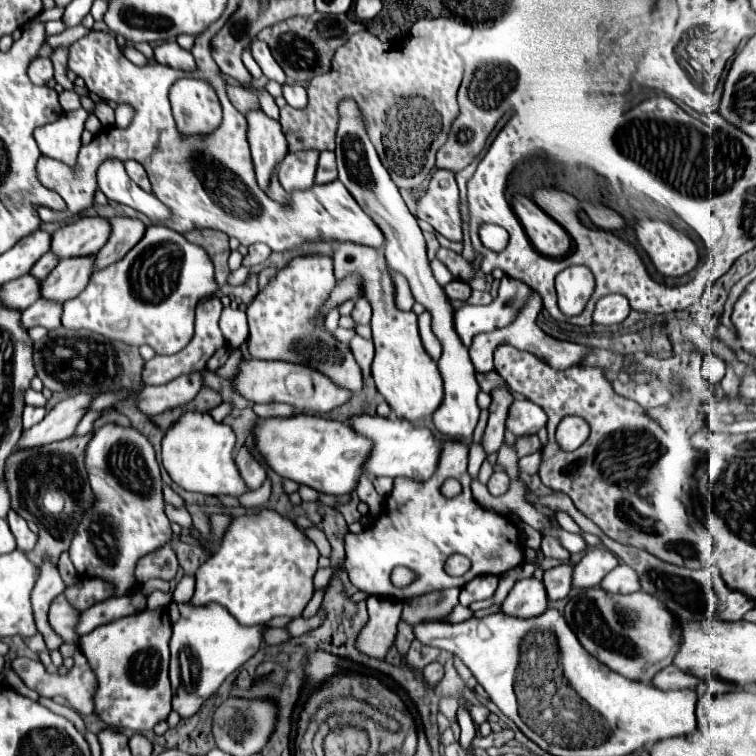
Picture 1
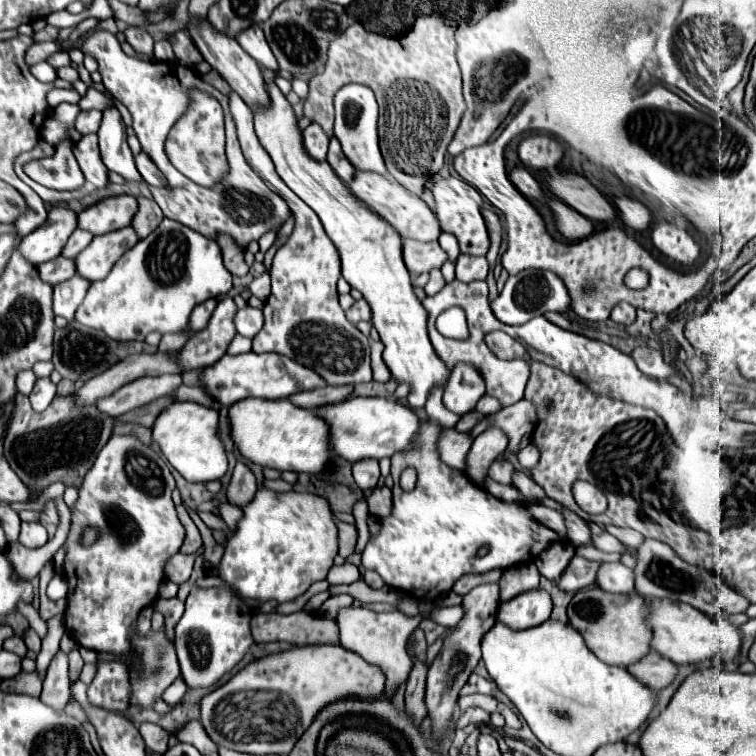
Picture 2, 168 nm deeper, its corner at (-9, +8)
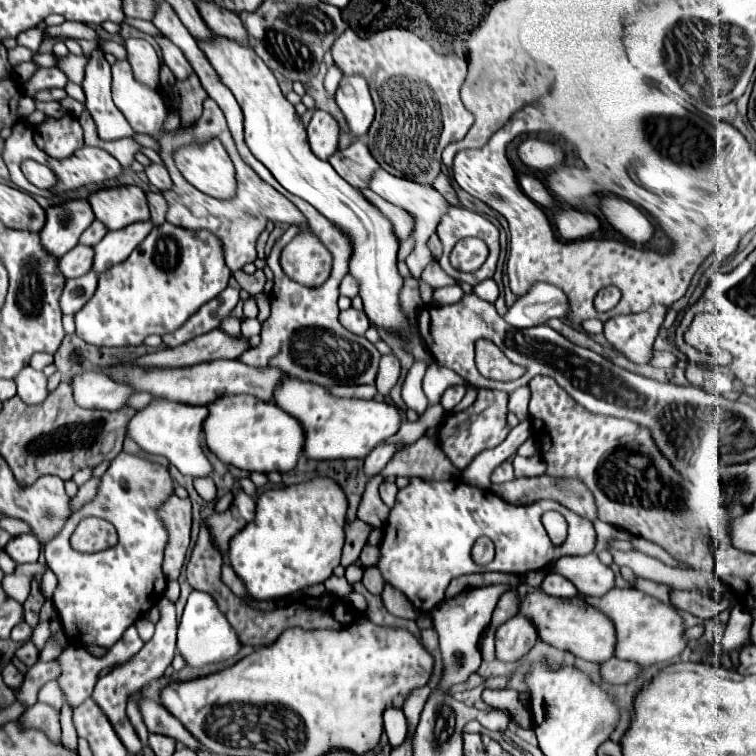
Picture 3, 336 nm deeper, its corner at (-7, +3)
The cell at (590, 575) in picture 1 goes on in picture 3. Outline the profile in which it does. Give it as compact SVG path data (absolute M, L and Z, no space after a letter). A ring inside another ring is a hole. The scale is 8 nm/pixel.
M547 574L541 582L541 590L549 596L557 596L557 598L573 598L577 596L577 588L563 576L559 574Z

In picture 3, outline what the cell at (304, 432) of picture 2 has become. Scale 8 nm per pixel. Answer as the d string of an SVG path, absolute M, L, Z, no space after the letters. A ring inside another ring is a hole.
M221 396L221 400L215 400L209 408L209 416L205 418L203 432L205 432L205 442L207 448L225 464L231 464L235 468L247 470L247 472L289 472L297 466L297 460L303 452L303 440L305 432L301 424L283 412L279 406L257 400L255 396Z

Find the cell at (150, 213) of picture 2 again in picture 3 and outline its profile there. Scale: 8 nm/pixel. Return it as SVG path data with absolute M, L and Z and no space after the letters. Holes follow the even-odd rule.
M147 192L147 200L149 200L153 224L161 226L165 222L165 214L167 214L167 200L163 198L161 192Z

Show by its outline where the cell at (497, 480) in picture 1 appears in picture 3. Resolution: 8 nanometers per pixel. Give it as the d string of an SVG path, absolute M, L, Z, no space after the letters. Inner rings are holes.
M511 460L503 462L501 466L497 466L497 468L493 470L493 474L491 474L491 482L493 482L493 484L503 484L503 482L509 482L509 480L513 480L513 478L515 478L515 474L513 474L513 464L511 464Z

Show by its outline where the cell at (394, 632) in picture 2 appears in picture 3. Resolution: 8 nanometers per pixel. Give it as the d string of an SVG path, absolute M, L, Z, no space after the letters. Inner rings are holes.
M397 708L385 710L385 732L391 748L401 746L401 742L407 736L407 720L403 716L403 710L397 710Z

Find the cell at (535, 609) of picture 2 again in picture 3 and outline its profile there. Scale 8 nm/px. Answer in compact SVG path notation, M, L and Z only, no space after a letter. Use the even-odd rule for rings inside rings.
M513 616L505 624L497 628L495 646L497 660L501 662L517 662L521 660L537 642L537 630L525 616Z

